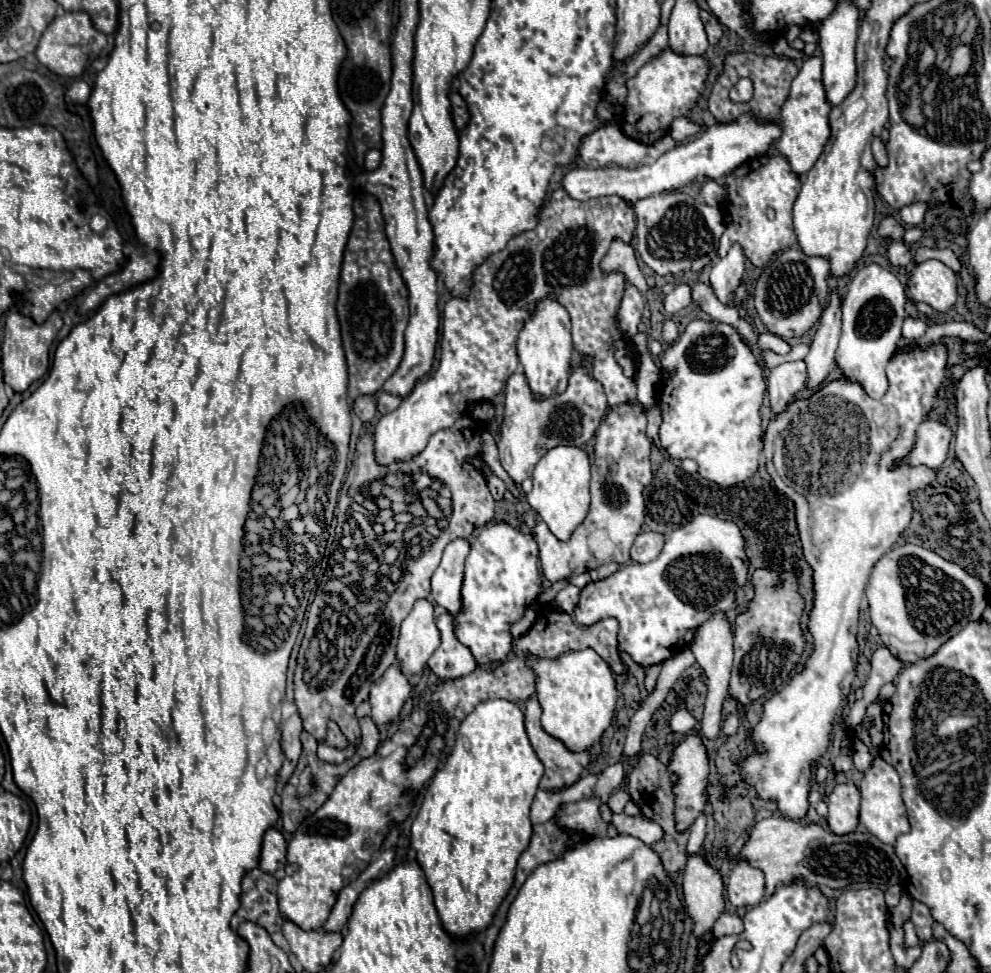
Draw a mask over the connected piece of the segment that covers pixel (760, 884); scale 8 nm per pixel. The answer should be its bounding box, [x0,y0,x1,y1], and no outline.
[726,860,764,908]

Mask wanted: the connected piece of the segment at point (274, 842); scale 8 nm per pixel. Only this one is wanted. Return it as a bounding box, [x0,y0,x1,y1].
[260,828,288,874]

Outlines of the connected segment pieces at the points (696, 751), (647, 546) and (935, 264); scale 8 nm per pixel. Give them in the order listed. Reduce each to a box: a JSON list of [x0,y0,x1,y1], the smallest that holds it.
[[668,734,708,830],[630,532,664,564],[908,260,956,312]]

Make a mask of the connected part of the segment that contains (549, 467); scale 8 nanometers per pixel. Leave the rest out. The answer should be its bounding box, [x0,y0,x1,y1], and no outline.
[526,446,590,542]

